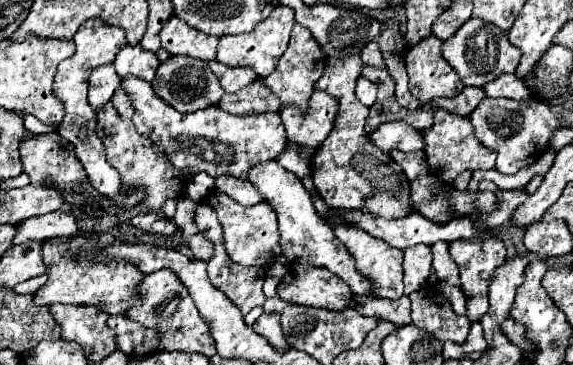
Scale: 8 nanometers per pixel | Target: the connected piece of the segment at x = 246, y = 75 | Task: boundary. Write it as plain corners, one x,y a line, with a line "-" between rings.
212,60
210,68
212,72
216,72
224,92
236,92
258,78
258,74
252,72
252,68
230,68
230,66
220,64
218,60

